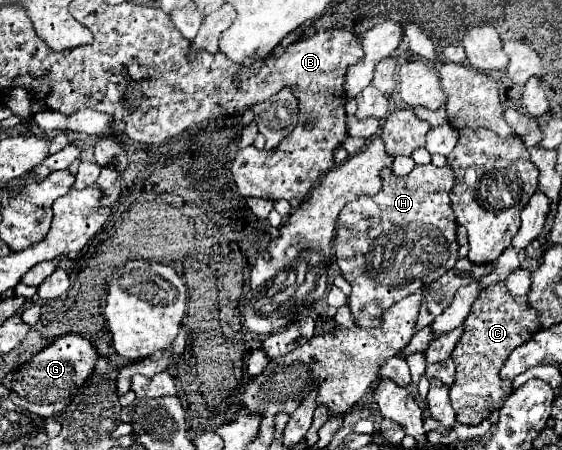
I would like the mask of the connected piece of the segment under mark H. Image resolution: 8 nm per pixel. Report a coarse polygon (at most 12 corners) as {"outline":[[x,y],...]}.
{"outline":[[447,167],[383,171],[335,259],[357,327],[457,261]]}

